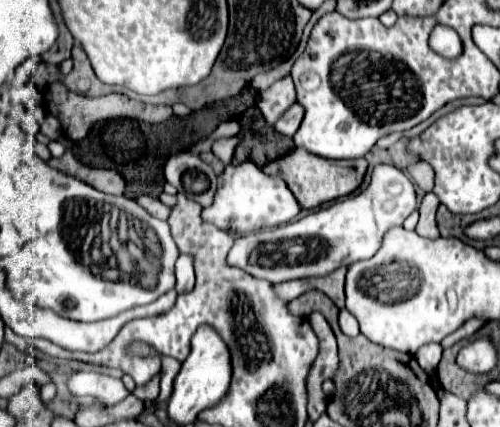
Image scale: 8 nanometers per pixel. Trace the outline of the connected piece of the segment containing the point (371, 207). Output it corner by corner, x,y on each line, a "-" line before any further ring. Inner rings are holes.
377,165
373,169
369,189
365,189
361,195
345,201
337,201
331,207
309,213
307,217
295,223
237,237
227,257
227,263
247,271
257,279
267,279
271,283
325,277
339,267
347,267
355,261
371,259
377,253
377,249
381,249
381,241
385,233
393,227
401,227
403,221
415,209
417,209
415,189
409,177
391,165
-
279,243
301,243
303,253
297,255
295,259
289,259
289,255
267,253
269,247

